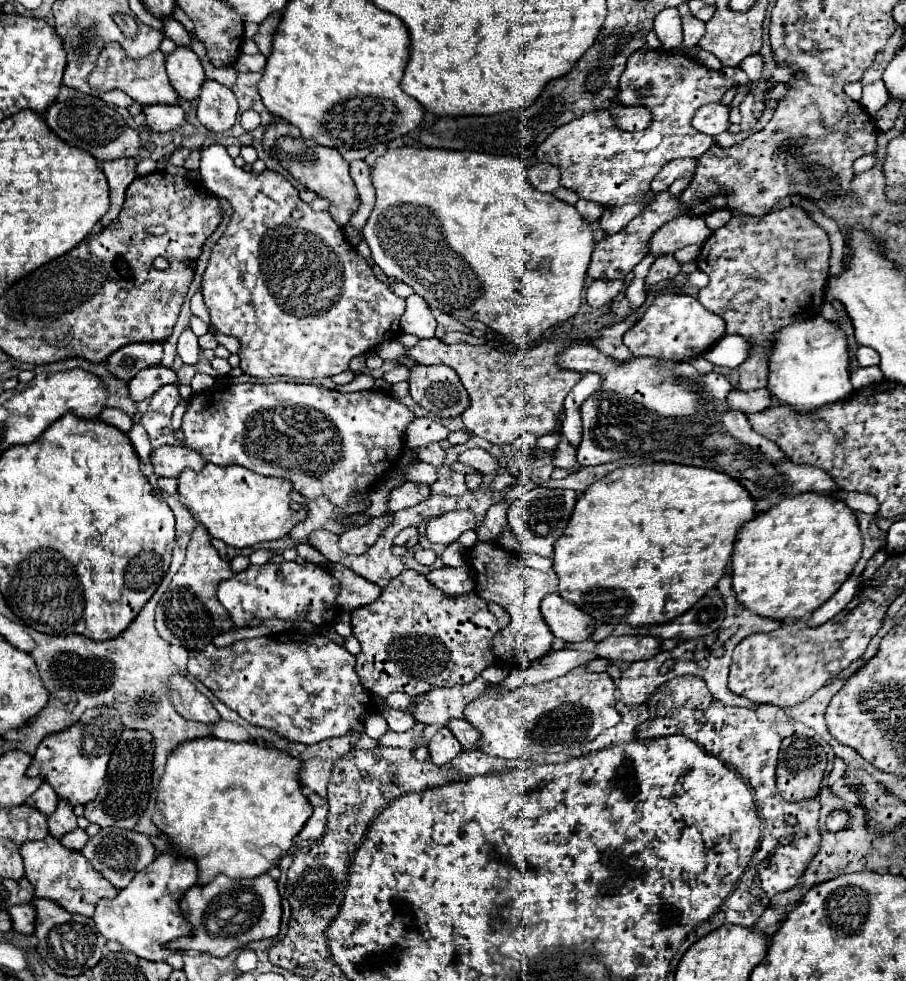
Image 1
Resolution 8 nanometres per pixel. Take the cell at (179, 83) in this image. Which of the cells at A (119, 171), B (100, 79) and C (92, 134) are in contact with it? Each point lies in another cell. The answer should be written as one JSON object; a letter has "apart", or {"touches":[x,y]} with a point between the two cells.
{"A":"apart","B":{"touches":[169,80]},"C":"apart"}

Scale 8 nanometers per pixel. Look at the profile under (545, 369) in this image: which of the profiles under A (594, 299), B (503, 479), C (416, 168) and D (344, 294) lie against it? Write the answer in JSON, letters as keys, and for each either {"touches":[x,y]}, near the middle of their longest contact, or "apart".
{"A":"apart","B":"apart","C":{"touches":[530,349]},"D":{"touches":[384,341]}}

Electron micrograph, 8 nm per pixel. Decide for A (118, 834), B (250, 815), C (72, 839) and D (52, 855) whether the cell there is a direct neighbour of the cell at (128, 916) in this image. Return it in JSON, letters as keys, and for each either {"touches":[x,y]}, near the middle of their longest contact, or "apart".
{"A":{"touches":[138,871]},"B":{"touches":[188,858]},"C":"apart","D":{"touches":[100,899]}}

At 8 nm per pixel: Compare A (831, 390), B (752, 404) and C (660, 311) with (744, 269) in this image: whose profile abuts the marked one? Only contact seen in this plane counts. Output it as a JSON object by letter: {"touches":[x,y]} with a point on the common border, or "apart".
{"A":{"touches":[774,335]},"B":{"touches":[749,390]},"C":{"touches":[713,313]}}

